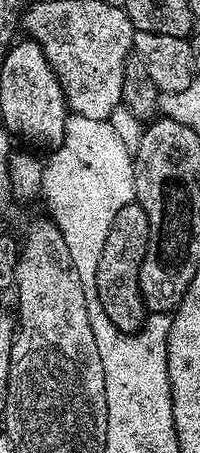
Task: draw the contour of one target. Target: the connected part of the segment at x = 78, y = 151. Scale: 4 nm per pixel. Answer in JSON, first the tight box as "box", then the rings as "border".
{"box":[40,115,136,326],"border":[[[69,115],[65,122],[64,140],[51,149],[52,157],[43,161],[44,173],[40,183],[40,192],[48,203],[51,219],[60,228],[62,238],[66,238],[66,247],[70,249],[70,258],[74,258],[75,268],[82,278],[82,286],[88,293],[88,313],[90,326],[100,322],[100,316],[106,316],[102,302],[98,298],[96,286],[96,267],[98,258],[102,258],[102,246],[106,246],[106,234],[110,234],[110,225],[114,222],[118,210],[122,206],[136,200],[136,179],[134,178],[134,152],[122,142],[108,120],[86,118],[85,116]]]}

